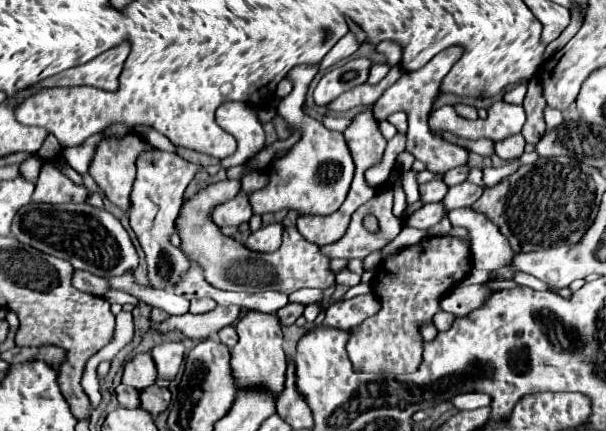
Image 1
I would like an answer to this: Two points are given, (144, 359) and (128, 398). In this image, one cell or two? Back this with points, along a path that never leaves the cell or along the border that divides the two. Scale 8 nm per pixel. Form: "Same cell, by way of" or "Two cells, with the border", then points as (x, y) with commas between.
Two cells, with the border (122, 383), (126, 384), (127, 386), (133, 386), (134, 389), (140, 391)

